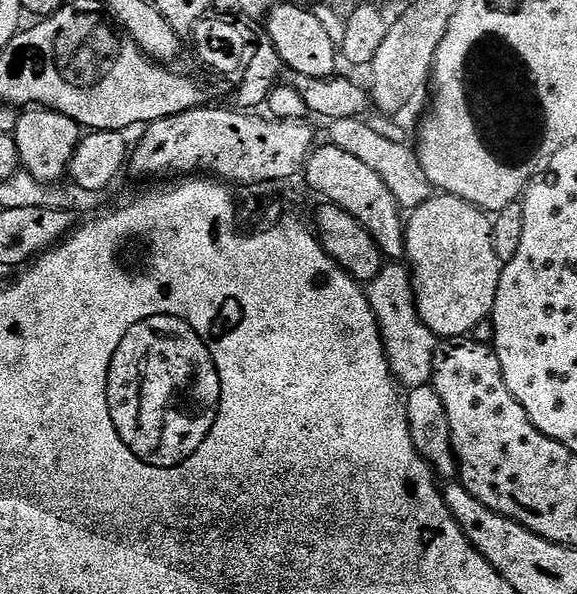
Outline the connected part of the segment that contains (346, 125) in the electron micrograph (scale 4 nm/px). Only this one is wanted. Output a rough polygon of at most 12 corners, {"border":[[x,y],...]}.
{"border":[[359,117],[329,125],[329,143],[376,170],[403,210],[436,194],[413,147]]}

